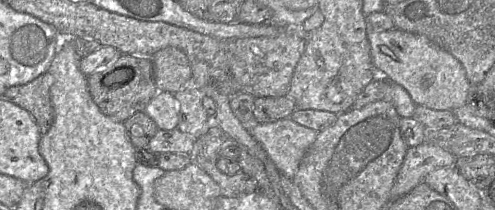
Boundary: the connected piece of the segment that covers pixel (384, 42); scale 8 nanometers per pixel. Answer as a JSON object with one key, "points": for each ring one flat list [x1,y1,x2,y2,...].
{"points":[[368,27,373,65,378,75,404,87,416,105,434,110,455,110,471,99,473,85,463,65,426,36,394,28,375,31]]}

